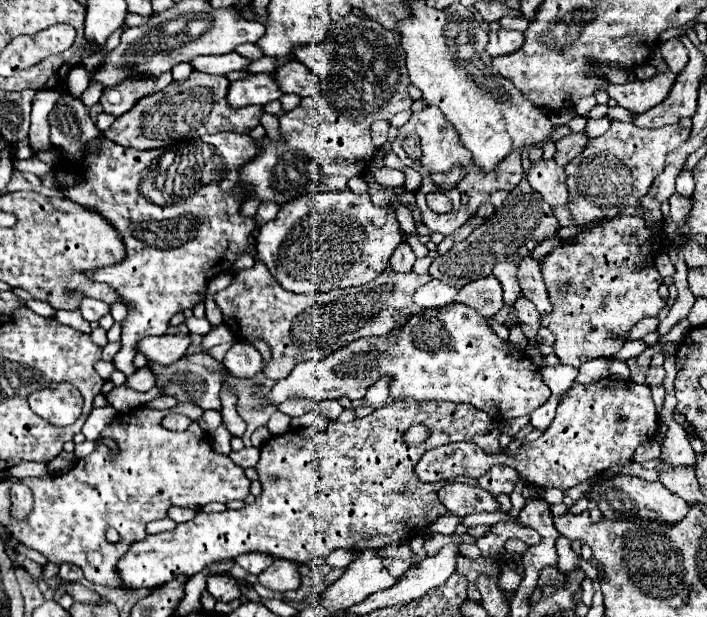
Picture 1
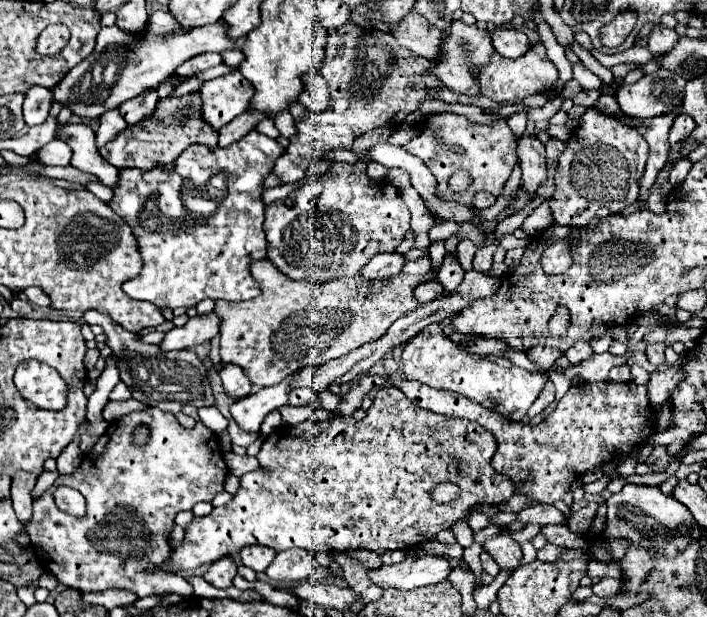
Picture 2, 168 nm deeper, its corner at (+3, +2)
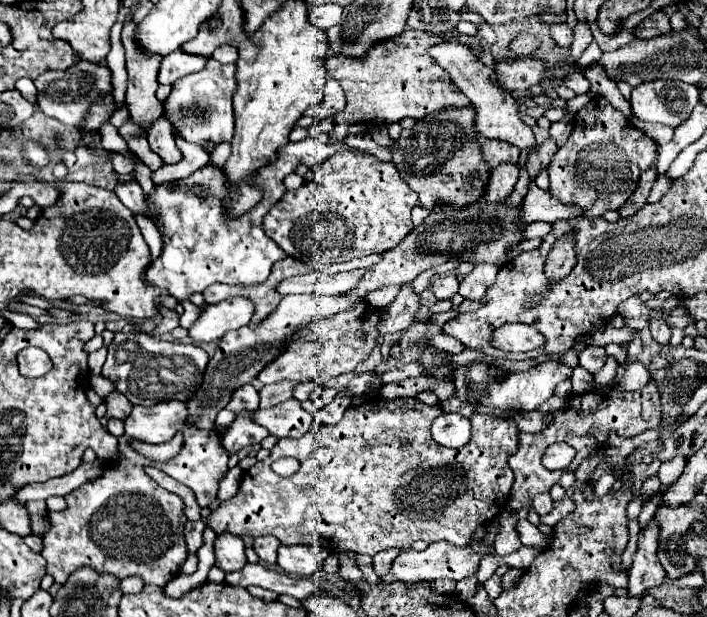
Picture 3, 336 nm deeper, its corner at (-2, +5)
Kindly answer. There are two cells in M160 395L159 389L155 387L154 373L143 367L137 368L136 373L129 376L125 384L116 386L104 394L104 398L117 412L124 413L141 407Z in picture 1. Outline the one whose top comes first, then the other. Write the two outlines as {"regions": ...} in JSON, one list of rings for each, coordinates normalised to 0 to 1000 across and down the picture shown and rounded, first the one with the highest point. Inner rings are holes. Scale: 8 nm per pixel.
{"regions":[[[[208,595],[194,596],[192,605],[182,609],[177,621],[184,630],[190,630],[195,637],[211,635],[219,627],[218,605]]],[[[173,622],[171,626],[164,626],[158,629],[156,635],[147,639],[151,655],[161,660],[168,669],[182,668],[188,661],[195,661],[202,658],[207,652],[215,648],[216,645],[223,645],[228,637],[223,629],[216,627],[211,635],[195,637],[190,630],[184,630],[182,626]]]]}

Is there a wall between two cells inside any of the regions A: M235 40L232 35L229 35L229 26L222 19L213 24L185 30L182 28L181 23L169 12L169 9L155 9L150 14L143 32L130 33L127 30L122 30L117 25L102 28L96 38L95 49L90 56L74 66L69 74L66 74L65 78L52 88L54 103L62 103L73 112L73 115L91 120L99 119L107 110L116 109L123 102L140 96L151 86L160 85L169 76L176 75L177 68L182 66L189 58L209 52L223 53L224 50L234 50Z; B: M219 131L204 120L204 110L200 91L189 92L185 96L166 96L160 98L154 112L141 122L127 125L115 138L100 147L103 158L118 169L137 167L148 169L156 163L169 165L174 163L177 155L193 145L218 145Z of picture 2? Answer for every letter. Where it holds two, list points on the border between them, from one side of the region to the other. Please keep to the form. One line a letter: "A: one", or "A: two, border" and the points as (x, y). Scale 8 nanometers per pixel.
A: one
B: one

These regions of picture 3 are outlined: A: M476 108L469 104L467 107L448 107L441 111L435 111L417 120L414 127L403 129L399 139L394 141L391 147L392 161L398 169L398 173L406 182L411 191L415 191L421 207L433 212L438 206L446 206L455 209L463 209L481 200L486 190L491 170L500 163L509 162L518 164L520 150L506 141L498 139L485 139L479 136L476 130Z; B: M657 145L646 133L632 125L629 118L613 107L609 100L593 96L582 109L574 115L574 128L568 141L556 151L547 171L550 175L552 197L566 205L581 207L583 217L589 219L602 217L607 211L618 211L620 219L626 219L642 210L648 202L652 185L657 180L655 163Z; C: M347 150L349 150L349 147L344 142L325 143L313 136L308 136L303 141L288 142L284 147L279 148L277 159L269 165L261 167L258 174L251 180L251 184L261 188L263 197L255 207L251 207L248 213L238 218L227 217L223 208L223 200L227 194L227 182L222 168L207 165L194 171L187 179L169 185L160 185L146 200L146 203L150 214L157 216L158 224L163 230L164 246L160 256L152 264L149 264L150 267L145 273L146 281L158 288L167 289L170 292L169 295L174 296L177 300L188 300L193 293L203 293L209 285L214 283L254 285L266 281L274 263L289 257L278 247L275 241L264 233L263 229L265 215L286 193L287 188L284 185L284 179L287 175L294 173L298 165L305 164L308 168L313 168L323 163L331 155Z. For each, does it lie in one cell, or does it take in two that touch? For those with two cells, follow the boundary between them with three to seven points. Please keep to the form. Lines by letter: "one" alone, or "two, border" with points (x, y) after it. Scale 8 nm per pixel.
A: two, border (478, 135), (476, 138), (482, 156), (491, 169)
B: two, border (654, 166), (651, 166), (637, 180), (633, 192), (617, 210)
C: one

